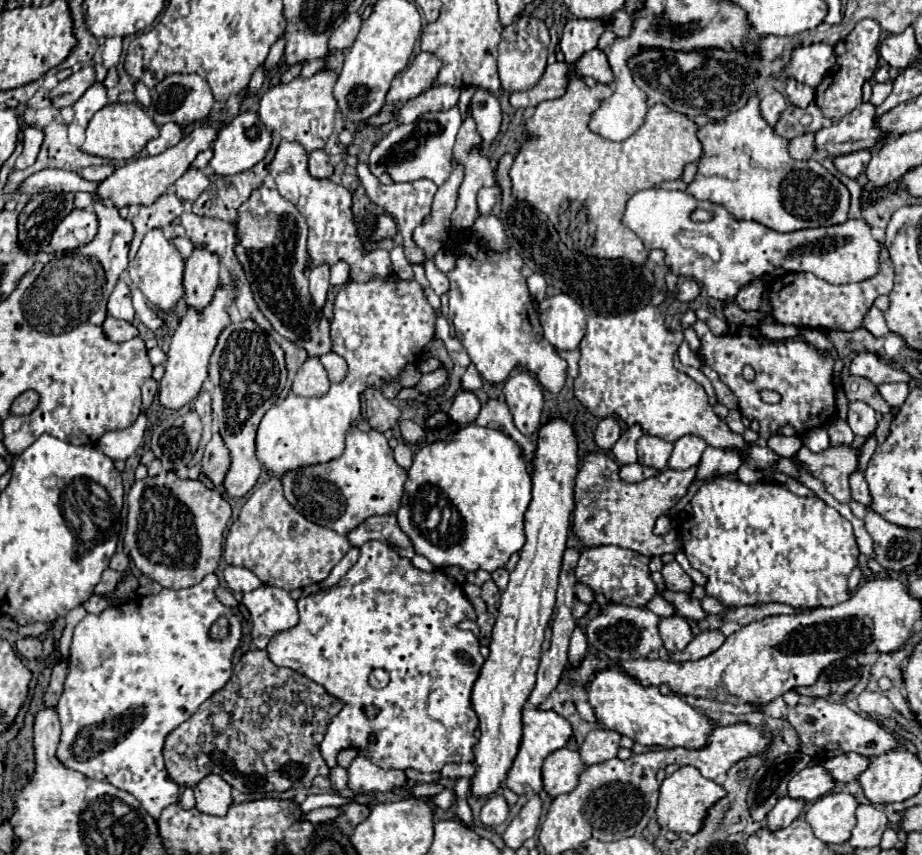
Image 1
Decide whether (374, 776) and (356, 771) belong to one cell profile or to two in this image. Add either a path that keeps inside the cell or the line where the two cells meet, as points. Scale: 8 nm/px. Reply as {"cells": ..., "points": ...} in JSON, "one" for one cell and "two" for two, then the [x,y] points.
{"cells":"one","points":[[365,776]]}

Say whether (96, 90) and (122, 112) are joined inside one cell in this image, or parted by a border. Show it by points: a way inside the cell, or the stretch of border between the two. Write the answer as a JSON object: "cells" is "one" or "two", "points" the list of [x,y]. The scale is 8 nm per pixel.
{"cells":"two","points":[[85,128],[92,120],[92,117],[109,104],[111,100]]}

